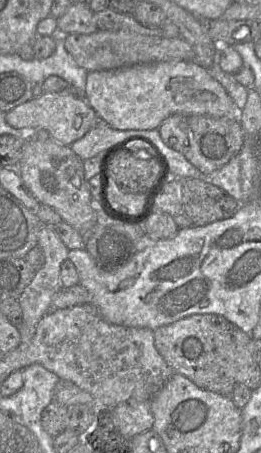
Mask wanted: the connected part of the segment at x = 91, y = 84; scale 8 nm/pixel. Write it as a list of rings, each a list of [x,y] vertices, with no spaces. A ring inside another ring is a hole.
[[[195,61],[136,64],[87,75],[85,96],[96,114],[117,130],[152,130],[172,114],[239,120],[239,109],[219,82]]]

